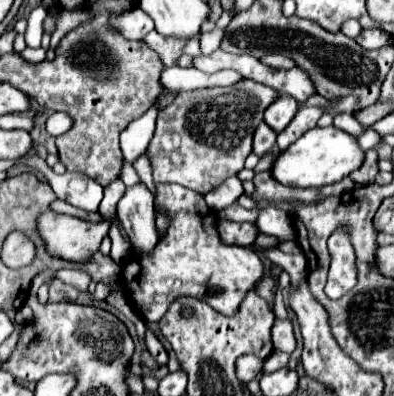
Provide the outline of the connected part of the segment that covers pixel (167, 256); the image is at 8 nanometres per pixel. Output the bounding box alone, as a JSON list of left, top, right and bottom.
[123,184,265,322]

